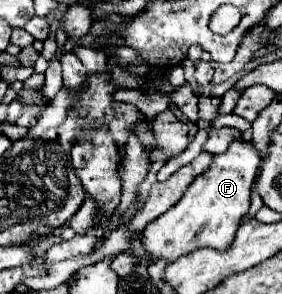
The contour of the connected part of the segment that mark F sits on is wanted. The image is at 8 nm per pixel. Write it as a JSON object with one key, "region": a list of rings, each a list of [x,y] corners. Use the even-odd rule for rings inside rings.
{"region":[[[247,142],[231,144],[227,152],[213,156],[207,172],[197,176],[189,184],[183,198],[145,228],[141,236],[145,252],[151,258],[165,258],[173,262],[179,256],[205,246],[227,250],[233,242],[241,218],[249,210],[251,186],[257,178],[259,164],[261,164],[259,152]]]}

